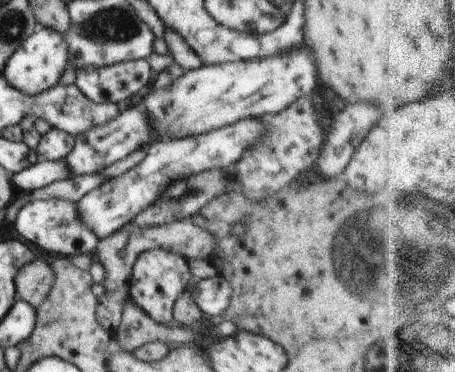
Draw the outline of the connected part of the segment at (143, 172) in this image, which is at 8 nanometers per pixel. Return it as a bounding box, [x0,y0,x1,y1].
[76,117,265,240]

